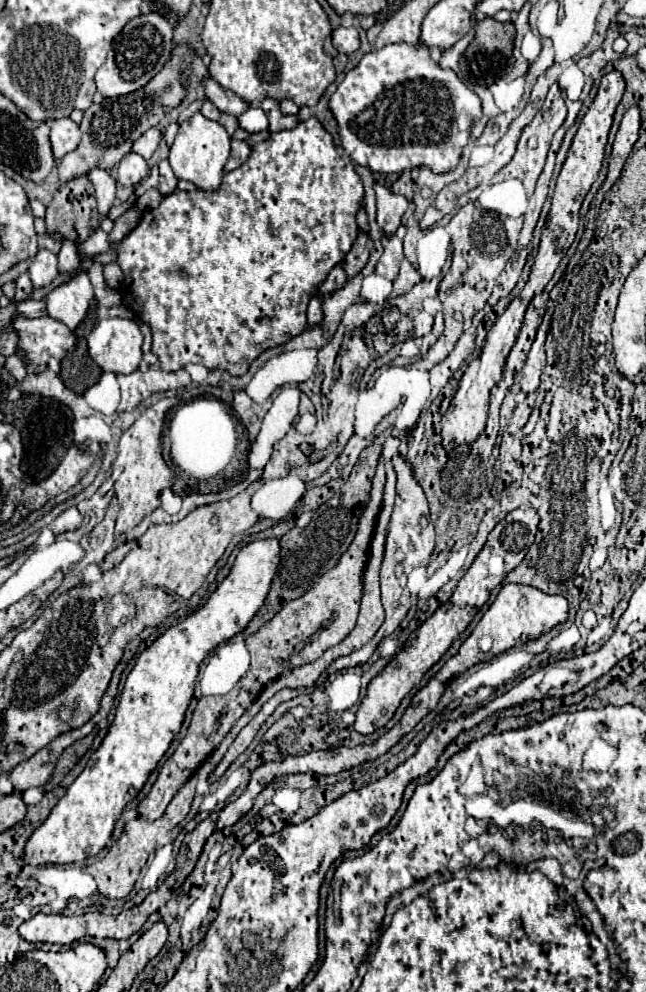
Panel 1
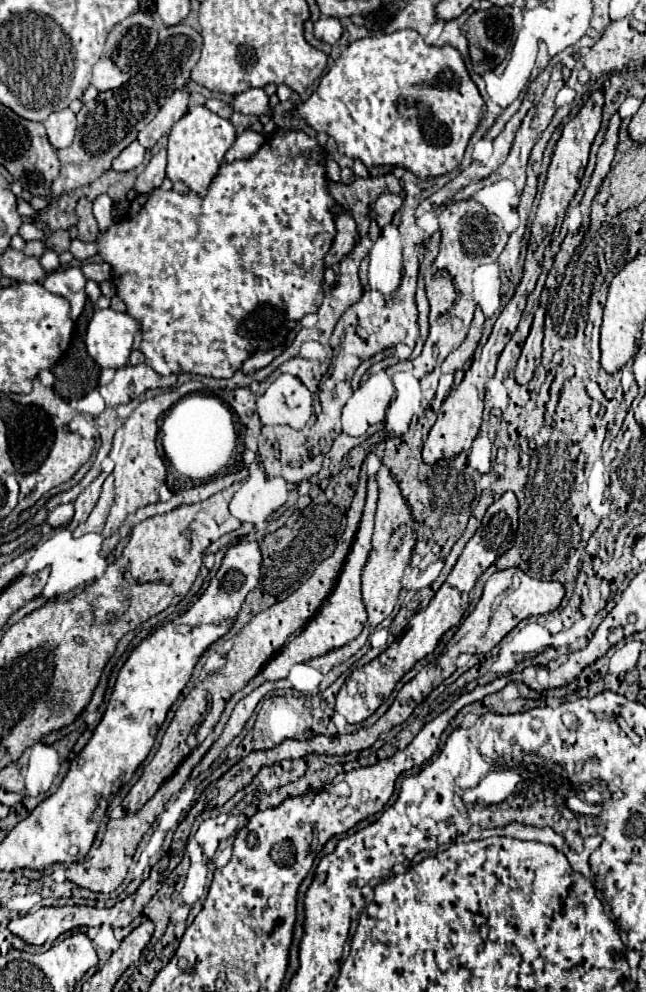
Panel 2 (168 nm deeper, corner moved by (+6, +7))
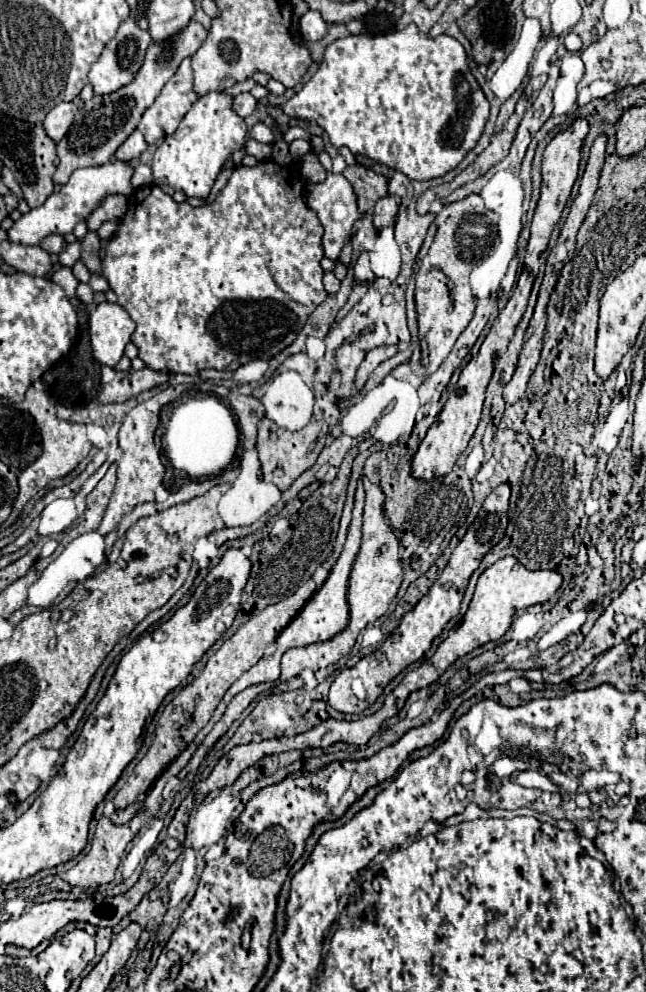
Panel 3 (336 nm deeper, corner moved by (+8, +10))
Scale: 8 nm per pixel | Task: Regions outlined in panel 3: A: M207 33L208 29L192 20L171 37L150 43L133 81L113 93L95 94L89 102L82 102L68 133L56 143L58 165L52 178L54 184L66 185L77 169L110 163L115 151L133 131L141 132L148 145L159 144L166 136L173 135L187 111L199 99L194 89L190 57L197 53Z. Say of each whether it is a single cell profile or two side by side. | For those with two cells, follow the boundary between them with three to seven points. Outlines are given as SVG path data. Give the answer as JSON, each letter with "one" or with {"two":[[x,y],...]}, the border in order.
{"A":{"two":[[189,58],[187,57],[178,66],[152,103],[142,113],[135,127],[136,129]]}}

